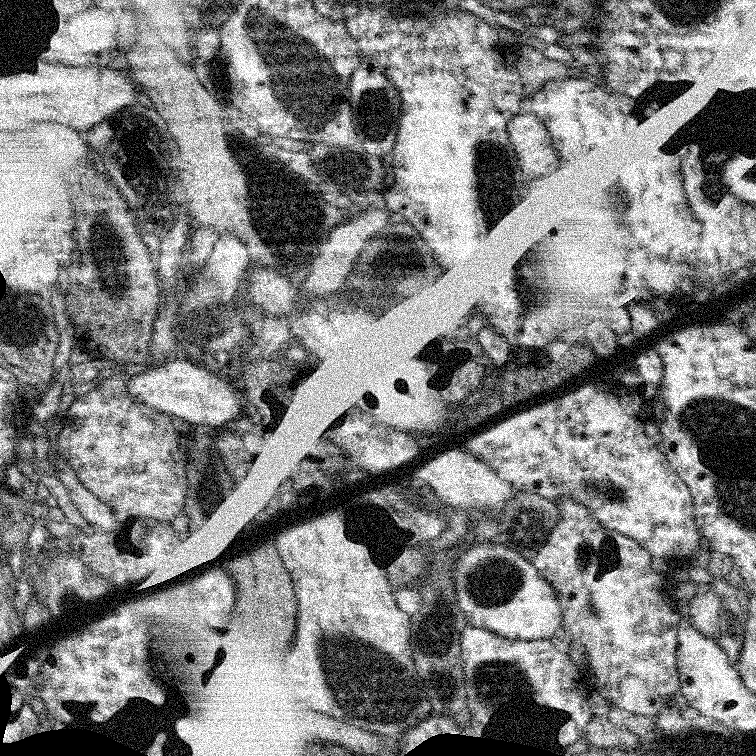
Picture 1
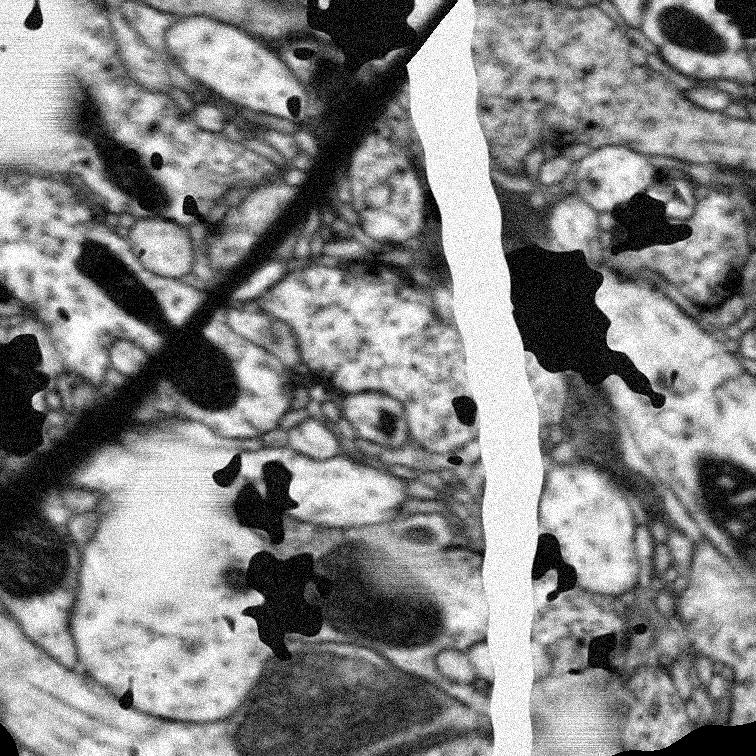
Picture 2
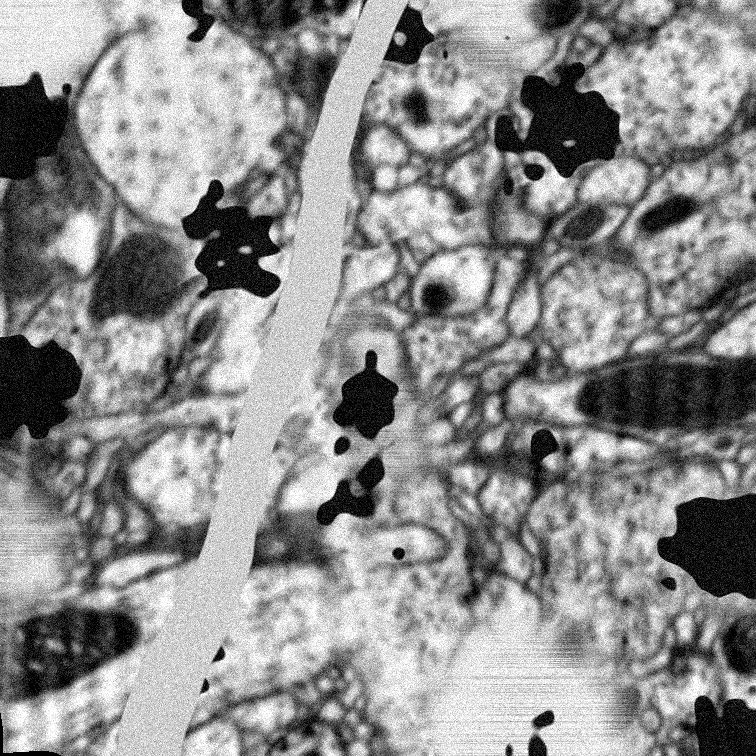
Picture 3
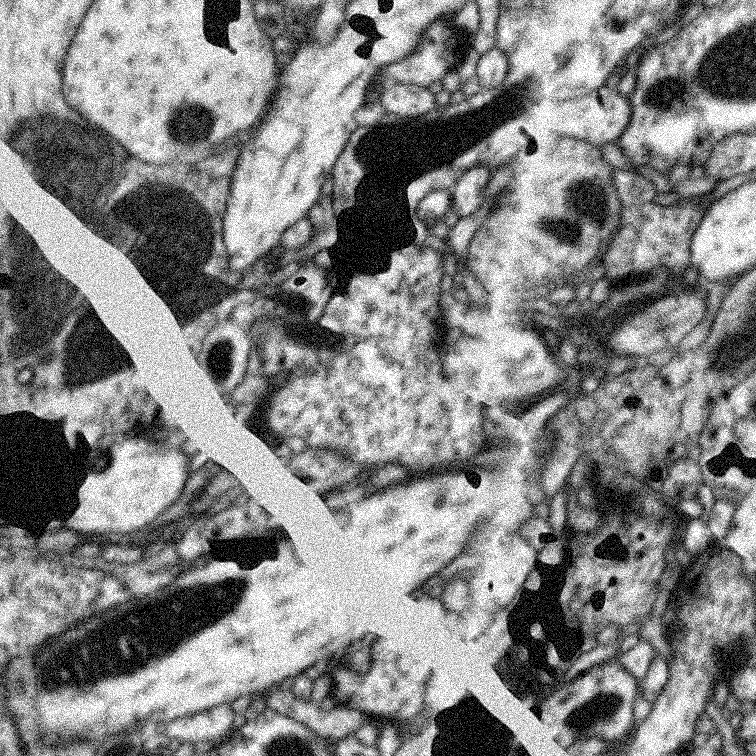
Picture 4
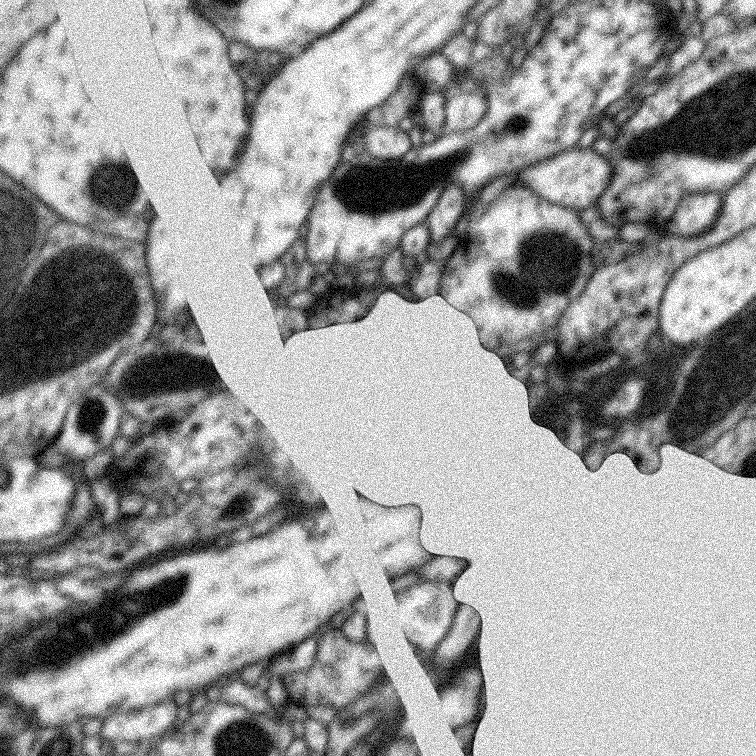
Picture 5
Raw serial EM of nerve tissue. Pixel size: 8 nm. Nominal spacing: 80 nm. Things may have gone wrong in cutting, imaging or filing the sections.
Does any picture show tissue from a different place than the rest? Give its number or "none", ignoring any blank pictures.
1

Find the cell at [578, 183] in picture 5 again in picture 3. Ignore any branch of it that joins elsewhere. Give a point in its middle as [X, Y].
[621, 182]

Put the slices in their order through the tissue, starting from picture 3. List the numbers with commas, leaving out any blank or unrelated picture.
3, 2, 4, 5

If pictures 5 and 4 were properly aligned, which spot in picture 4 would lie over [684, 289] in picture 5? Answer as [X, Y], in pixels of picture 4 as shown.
[721, 224]

